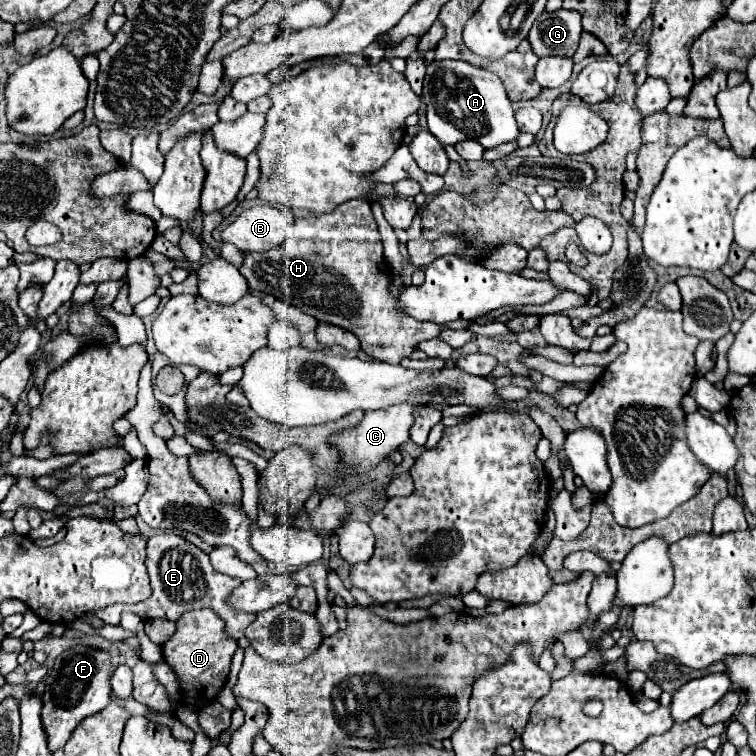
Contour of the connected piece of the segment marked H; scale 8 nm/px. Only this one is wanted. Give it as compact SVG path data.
M354 199L346 201L344 205L338 205L332 213L326 215L306 215L294 221L294 229L290 237L268 251L262 253L248 253L240 273L246 277L248 287L266 295L274 295L276 299L298 307L300 311L316 317L322 323L338 325L350 333L354 333L360 339L362 351L370 359L378 359L384 363L398 365L404 357L410 357L410 353L418 347L418 343L438 337L438 333L444 327L438 327L436 323L420 323L412 321L412 317L400 317L394 309L396 299L388 293L390 273L384 263L382 253L382 241L378 233L378 225L374 221L370 203L366 199Z

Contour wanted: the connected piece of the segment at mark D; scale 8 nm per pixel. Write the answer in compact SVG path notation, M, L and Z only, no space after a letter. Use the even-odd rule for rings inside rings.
M194 609L184 613L176 621L174 635L160 647L164 661L172 667L180 685L182 703L192 709L202 709L216 699L230 673L232 655L238 649L236 641L226 635L226 623L216 613L212 613L212 609Z

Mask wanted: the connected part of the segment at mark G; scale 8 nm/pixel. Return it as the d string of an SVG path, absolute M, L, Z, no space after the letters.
M558 9L554 13L544 11L536 25L532 25L528 41L538 57L572 57L582 33L580 13Z

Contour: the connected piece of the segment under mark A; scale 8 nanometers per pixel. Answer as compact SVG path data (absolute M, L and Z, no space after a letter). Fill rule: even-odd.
M442 59L432 61L426 67L424 77L424 103L428 115L430 133L448 145L456 145L466 139L478 141L482 147L490 149L500 143L516 141L520 131L514 119L512 103L504 93L504 85L494 73L476 69L464 61Z

